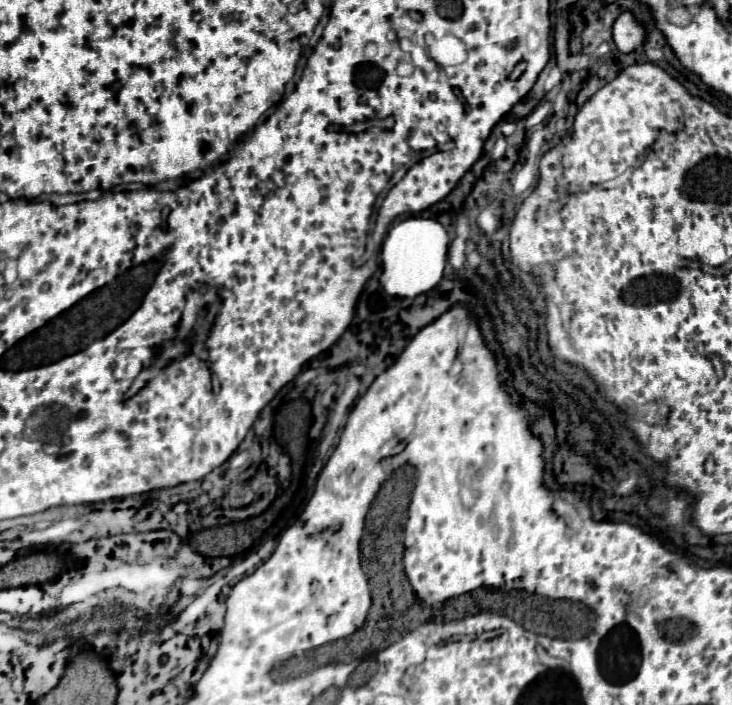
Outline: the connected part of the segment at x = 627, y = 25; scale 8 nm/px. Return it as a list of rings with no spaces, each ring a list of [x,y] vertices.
[[[623,11],[613,25],[613,41],[621,53],[633,53],[645,45],[645,27],[635,19],[631,11]]]

